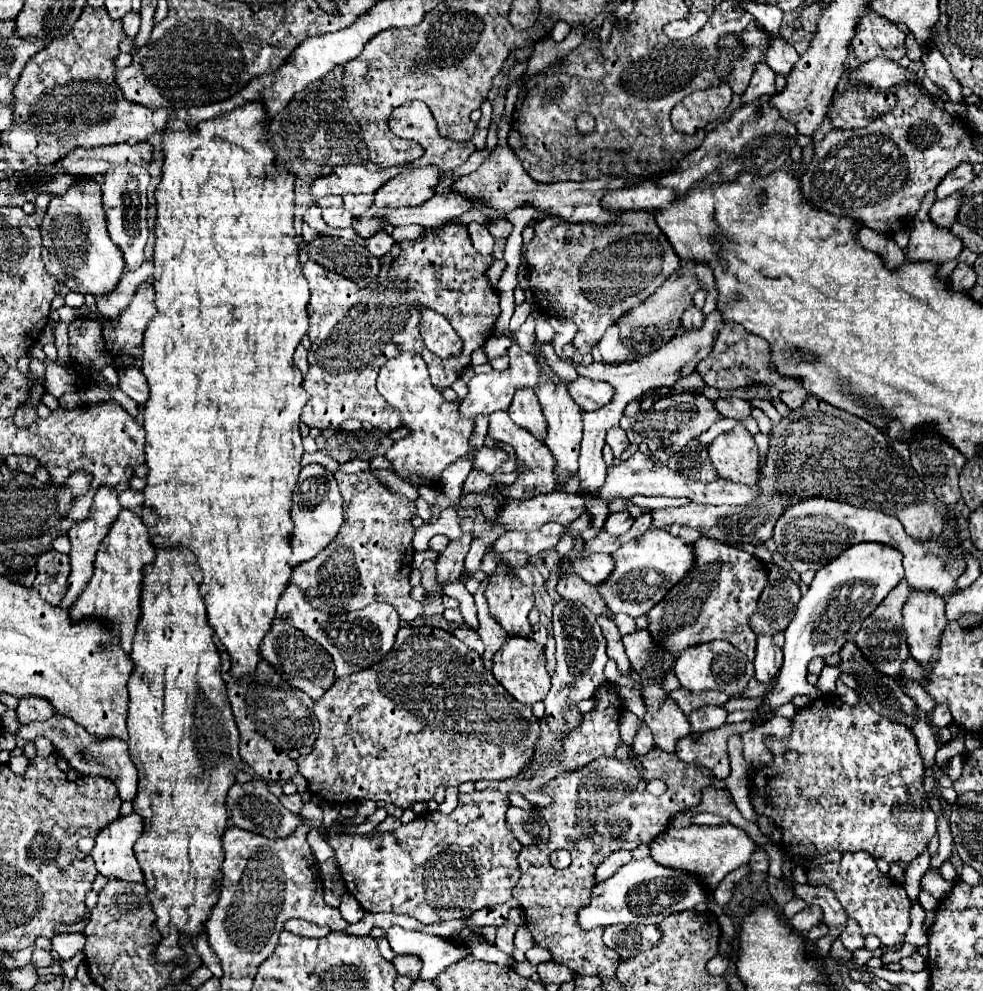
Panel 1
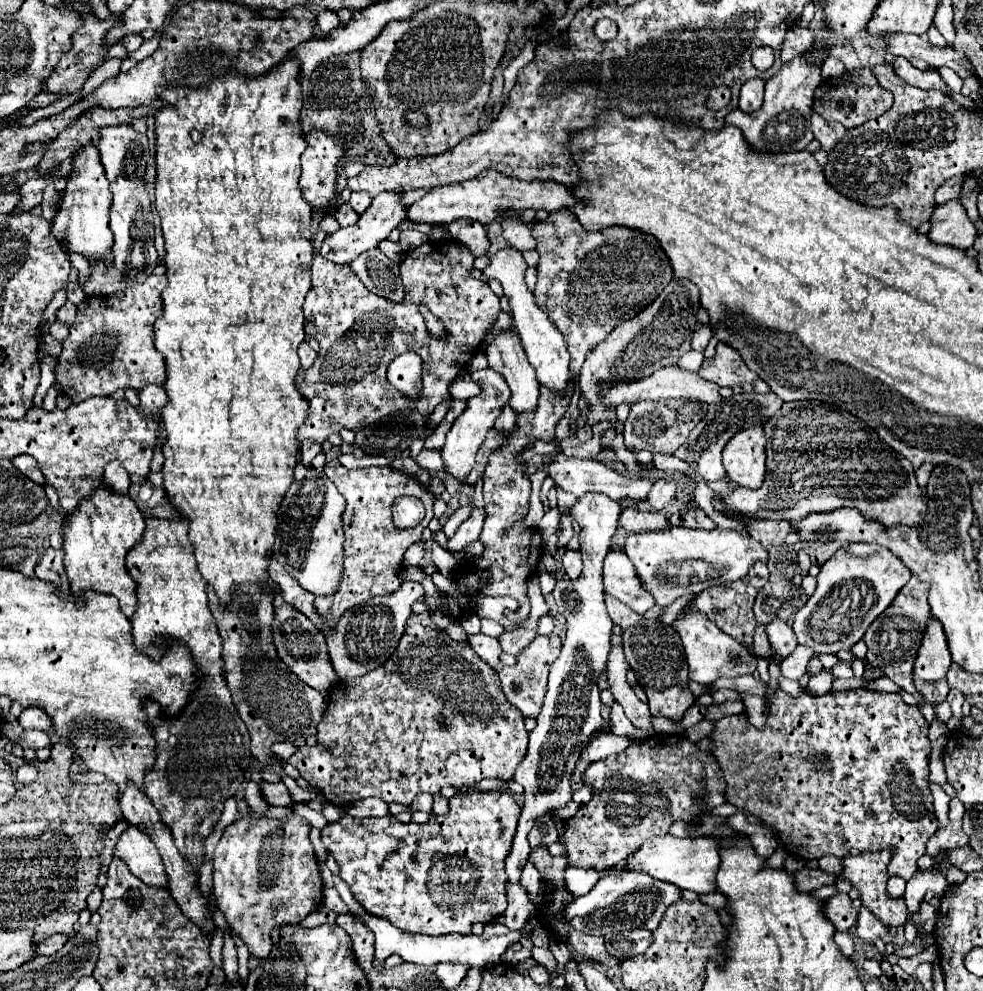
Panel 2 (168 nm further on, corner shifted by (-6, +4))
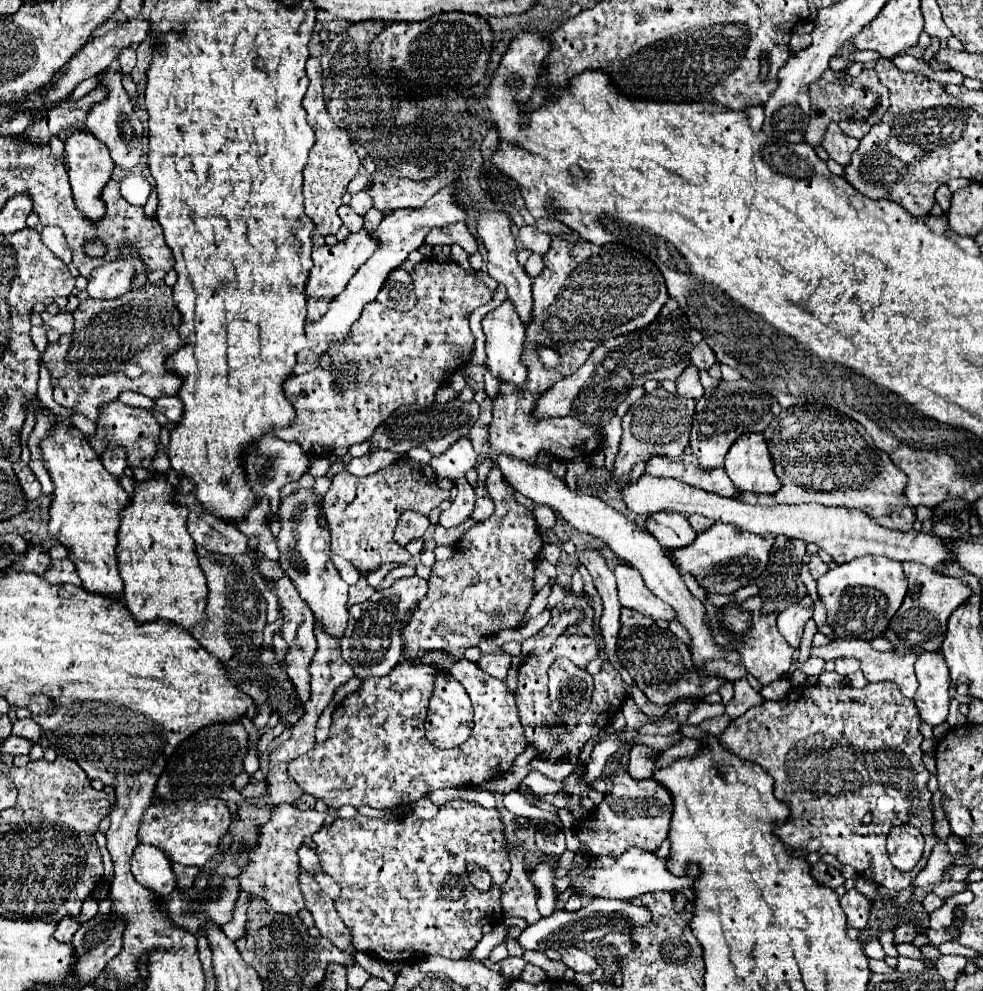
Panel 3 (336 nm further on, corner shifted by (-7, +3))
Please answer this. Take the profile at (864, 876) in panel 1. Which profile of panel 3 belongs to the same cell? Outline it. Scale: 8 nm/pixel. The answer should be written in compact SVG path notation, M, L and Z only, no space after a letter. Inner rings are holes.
M895 827L888 835L886 848L896 868L910 871L923 853L923 835L915 827Z

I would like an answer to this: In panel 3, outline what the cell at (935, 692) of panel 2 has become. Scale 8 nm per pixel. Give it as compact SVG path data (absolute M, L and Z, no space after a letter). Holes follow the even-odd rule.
M941 649L923 651L915 663L915 675L919 689L915 693L915 705L919 715L929 725L939 725L949 713L949 667Z

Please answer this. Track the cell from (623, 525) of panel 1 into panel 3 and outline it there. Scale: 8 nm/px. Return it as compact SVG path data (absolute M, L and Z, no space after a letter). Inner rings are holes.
M681 513L649 515L641 527L649 531L663 547L683 547L695 539L695 531Z

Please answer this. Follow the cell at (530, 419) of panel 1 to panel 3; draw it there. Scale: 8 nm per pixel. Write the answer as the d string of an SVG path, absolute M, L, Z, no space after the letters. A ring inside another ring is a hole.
M507 299L491 311L483 319L485 333L485 351L487 351L487 367L493 377L513 383L517 389L523 389L527 383L527 365L523 363L523 347L525 347L525 327L519 323L519 315L515 315L515 307L507 303Z

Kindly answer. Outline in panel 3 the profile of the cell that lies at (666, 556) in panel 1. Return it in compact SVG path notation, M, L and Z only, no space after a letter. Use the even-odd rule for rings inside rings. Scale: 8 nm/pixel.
M715 523L703 533L697 533L695 541L687 547L665 549L665 555L673 561L681 575L691 575L707 593L735 593L737 589L755 583L755 579L765 571L769 561L769 551L773 547L773 535L755 535L739 531L737 527Z

